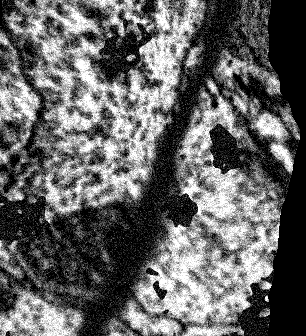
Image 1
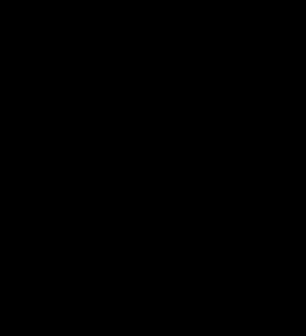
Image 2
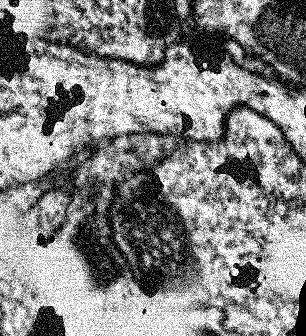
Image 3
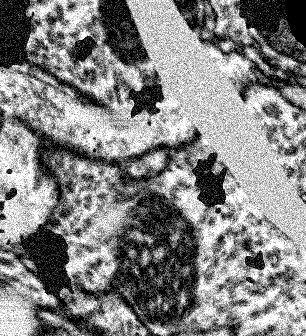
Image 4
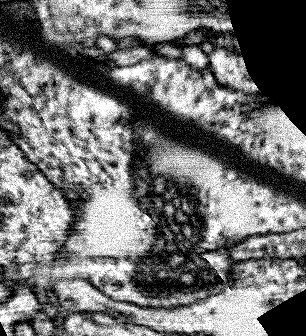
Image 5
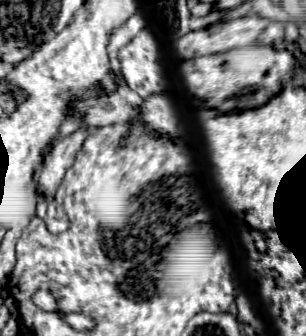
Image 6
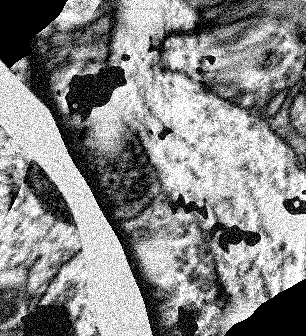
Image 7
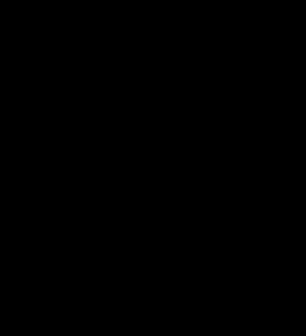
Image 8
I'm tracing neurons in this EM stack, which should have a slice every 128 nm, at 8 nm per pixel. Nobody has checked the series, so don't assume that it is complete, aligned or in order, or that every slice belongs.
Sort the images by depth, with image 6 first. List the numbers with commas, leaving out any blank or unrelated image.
6, 7, 3, 4, 5, 1

